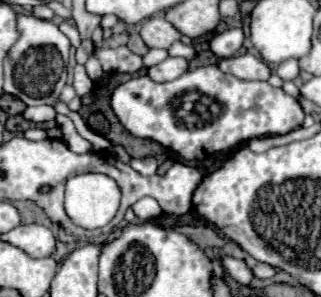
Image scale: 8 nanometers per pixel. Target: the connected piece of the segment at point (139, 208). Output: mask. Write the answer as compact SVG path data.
M152 197L140 199L132 209L134 209L134 213L136 213L136 217L138 217L140 221L152 221L152 219L156 219L156 217L162 213L158 201L152 199Z

